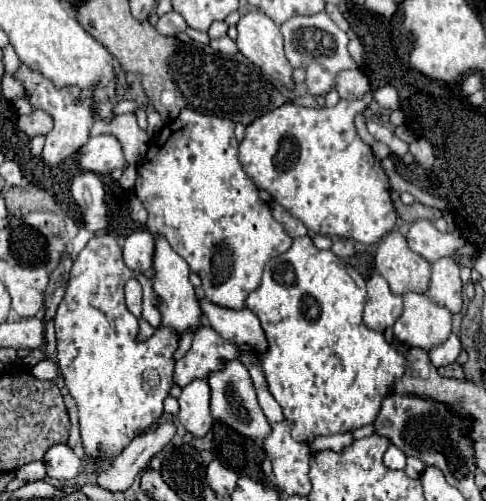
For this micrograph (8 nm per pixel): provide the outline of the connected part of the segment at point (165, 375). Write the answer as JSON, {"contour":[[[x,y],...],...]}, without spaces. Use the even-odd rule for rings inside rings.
{"contour":[[[96,234],[86,244],[86,248],[78,254],[78,258],[70,270],[66,294],[54,316],[56,344],[58,344],[56,356],[58,356],[58,364],[60,364],[60,370],[64,376],[64,384],[68,388],[70,396],[78,404],[82,446],[84,446],[86,454],[92,456],[94,460],[114,460],[114,456],[118,456],[132,442],[132,438],[144,434],[164,414],[162,402],[170,394],[170,388],[174,386],[172,354],[178,348],[178,334],[170,328],[160,326],[160,312],[158,312],[156,304],[158,304],[158,298],[154,296],[152,280],[140,272],[130,272],[126,268],[124,260],[122,260],[122,248],[118,246],[114,236]],[[130,278],[136,278],[142,284],[142,290],[144,290],[142,316],[156,330],[144,342],[138,340],[138,318],[132,312],[128,312],[126,302],[124,302],[124,284]]]}

